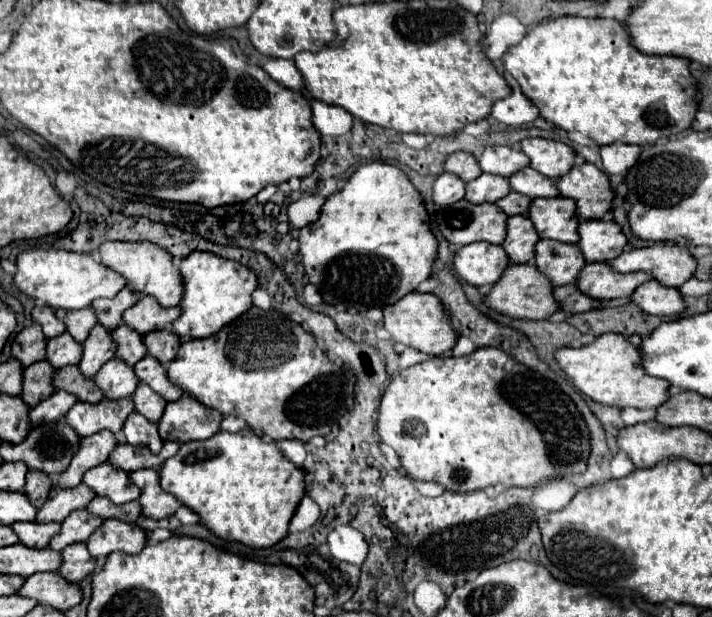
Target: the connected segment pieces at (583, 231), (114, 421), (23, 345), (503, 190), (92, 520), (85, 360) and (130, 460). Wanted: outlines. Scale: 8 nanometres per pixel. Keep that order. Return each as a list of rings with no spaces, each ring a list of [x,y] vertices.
[[[586,220],[578,226],[578,248],[586,262],[610,262],[626,248],[626,236],[616,222]]]
[[[130,398],[102,400],[98,404],[76,402],[62,420],[70,424],[70,428],[74,428],[80,438],[92,436],[102,430],[110,430],[118,436],[130,412],[134,412],[134,404]]]
[[[32,324],[24,328],[12,344],[12,356],[22,364],[22,368],[28,368],[30,364],[44,360],[46,354],[46,338],[38,324]]]
[[[480,174],[476,180],[466,184],[466,200],[474,204],[498,202],[506,194],[510,194],[508,178],[496,174]]]
[[[76,510],[72,512],[62,524],[60,524],[60,532],[56,536],[52,536],[48,548],[50,550],[62,550],[68,544],[76,544],[76,542],[86,542],[90,538],[90,534],[102,524],[102,520],[98,516],[90,516],[90,512],[86,510]]]
[[[96,324],[82,344],[82,360],[78,368],[86,378],[92,378],[98,368],[110,358],[114,358],[114,342],[110,340],[110,332],[104,326]]]
[[[164,442],[162,450],[158,454],[150,454],[148,448],[142,448],[142,446],[118,444],[110,452],[106,462],[124,472],[134,472],[134,470],[142,470],[142,468],[158,470],[164,460],[168,460],[170,456],[174,456],[178,452],[178,448],[180,448],[178,442]]]

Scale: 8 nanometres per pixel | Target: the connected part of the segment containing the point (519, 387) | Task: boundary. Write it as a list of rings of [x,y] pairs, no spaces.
[[[478,348],[470,356],[462,358],[430,358],[426,362],[420,362],[416,366],[410,366],[406,370],[398,370],[394,376],[390,376],[390,384],[380,400],[380,408],[376,412],[376,432],[380,436],[382,444],[388,444],[396,450],[400,458],[400,468],[406,476],[412,480],[422,480],[422,482],[436,482],[444,486],[448,492],[472,492],[472,490],[482,490],[494,484],[502,486],[516,486],[516,488],[532,488],[542,480],[552,480],[552,478],[570,478],[574,474],[580,474],[586,470],[586,460],[590,454],[590,434],[588,428],[578,414],[574,402],[550,380],[544,382],[544,378],[526,366],[518,364],[514,358],[510,358],[506,352],[500,348]]]

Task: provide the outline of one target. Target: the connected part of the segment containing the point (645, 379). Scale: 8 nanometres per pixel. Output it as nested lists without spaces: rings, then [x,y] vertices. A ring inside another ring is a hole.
[[[602,334],[580,348],[558,348],[554,358],[566,378],[594,402],[616,408],[658,408],[668,398],[668,382],[648,376],[640,366],[640,352],[620,334]]]

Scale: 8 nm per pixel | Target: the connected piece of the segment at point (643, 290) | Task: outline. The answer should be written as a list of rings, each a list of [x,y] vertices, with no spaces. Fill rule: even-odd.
[[[650,280],[638,286],[632,292],[630,300],[646,314],[654,314],[654,316],[672,316],[684,310],[682,294],[678,292],[678,288],[662,286],[656,280]]]

